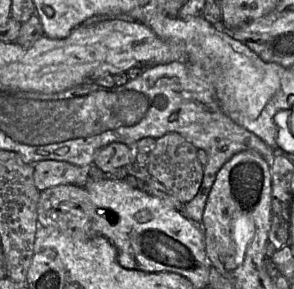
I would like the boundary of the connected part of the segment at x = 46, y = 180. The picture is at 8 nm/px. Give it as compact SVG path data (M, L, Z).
M40 161L33 169L34 184L39 192L60 184L85 186L90 179L88 167L64 161Z

